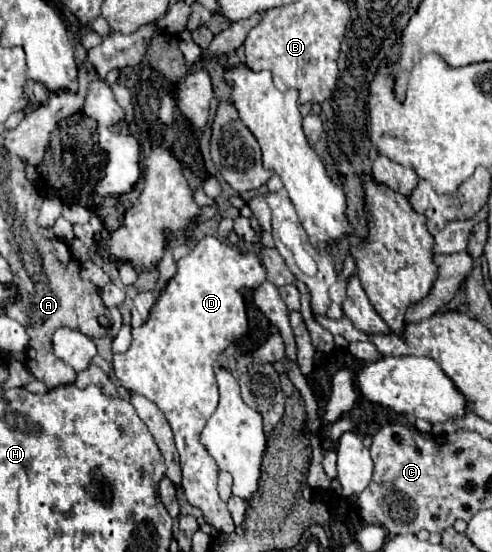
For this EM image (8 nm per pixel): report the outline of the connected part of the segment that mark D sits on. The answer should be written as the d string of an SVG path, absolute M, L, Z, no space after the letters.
M216 236L202 238L194 250L178 260L178 272L176 276L166 284L164 292L156 300L150 318L140 326L132 330L132 344L124 354L114 354L114 374L120 380L124 388L130 392L140 392L148 400L154 400L158 408L164 412L166 420L170 422L170 428L174 432L176 448L180 454L180 466L182 466L182 486L186 492L186 498L192 506L200 508L204 514L204 520L210 522L218 532L230 534L234 532L234 522L230 522L230 512L226 504L220 500L216 484L218 484L218 464L208 454L204 444L200 442L200 432L206 426L208 418L214 414L218 406L218 384L214 378L214 362L216 356L226 350L228 344L238 340L246 328L246 306L242 288L258 288L266 280L266 270L254 252L254 248L248 248L242 252L238 246L226 244L224 240Z

